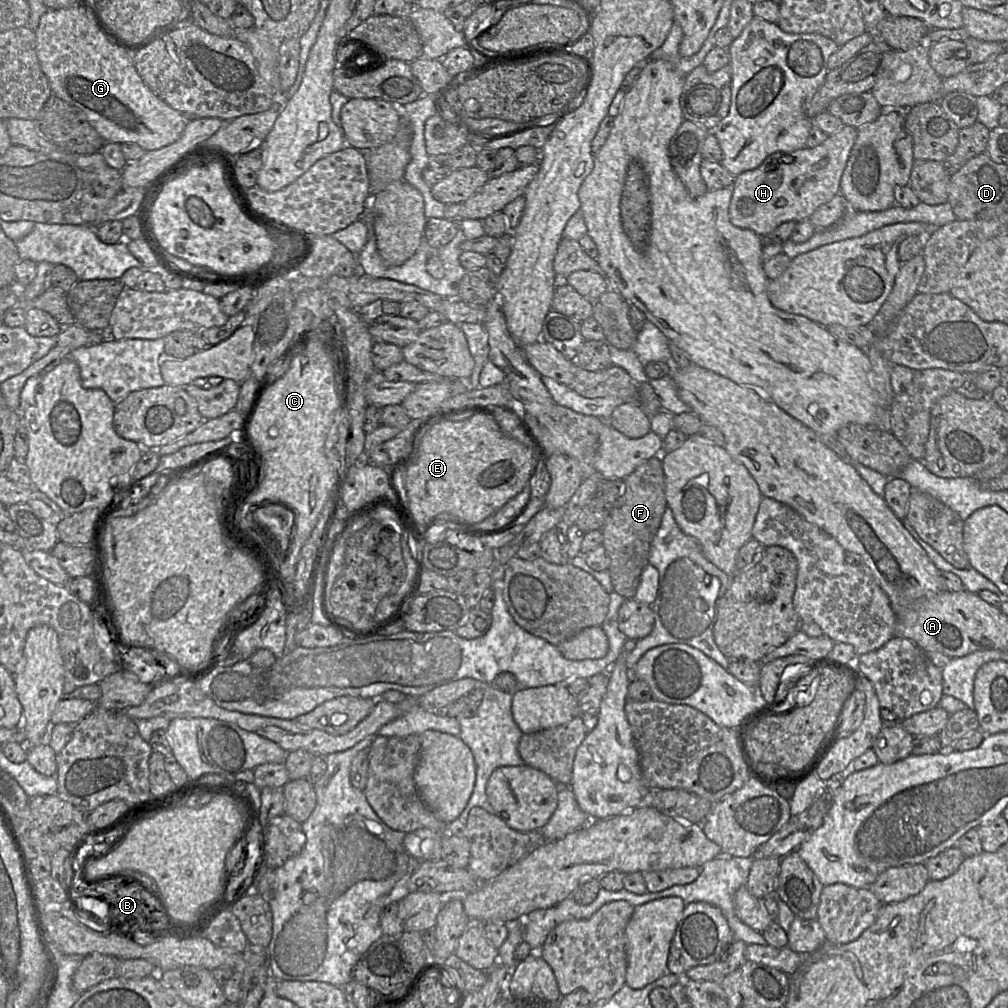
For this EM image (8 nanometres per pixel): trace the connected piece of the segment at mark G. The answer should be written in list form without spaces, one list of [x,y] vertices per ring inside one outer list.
[[[82,2],[68,8],[49,9],[41,16],[34,32],[37,57],[52,94],[79,107],[105,142],[133,142],[150,151],[165,147],[182,135],[188,119],[145,84],[135,68],[132,53],[105,38],[90,4],[87,6]]]

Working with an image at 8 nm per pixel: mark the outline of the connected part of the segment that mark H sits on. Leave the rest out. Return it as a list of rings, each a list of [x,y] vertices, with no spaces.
[[[844,125],[815,148],[772,154],[759,167],[738,175],[729,206],[730,222],[765,236],[784,222],[809,220],[821,205],[840,194],[841,177],[857,136],[857,128]]]

